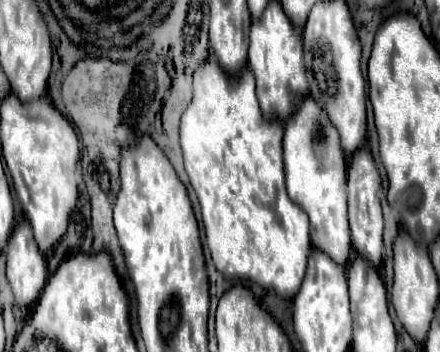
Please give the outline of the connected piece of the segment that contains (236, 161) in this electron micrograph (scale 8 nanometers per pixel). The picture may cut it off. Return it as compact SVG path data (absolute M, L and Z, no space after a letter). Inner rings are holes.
M206 59L198 71L194 73L194 97L192 103L188 105L188 109L184 111L182 119L180 119L180 145L184 151L184 167L188 173L188 179L198 195L200 207L202 207L202 223L204 223L204 231L206 231L206 243L210 249L210 257L214 261L214 267L218 273L222 273L224 277L246 277L256 281L262 287L274 289L278 297L282 299L292 299L296 295L296 291L300 289L300 279L304 279L304 267L310 255L310 235L308 235L308 215L304 215L302 207L296 207L296 203L292 203L288 199L286 187L284 187L284 157L282 157L282 137L284 137L284 127L278 121L266 121L260 113L258 107L258 99L256 99L256 91L254 91L254 79L252 79L252 71L244 69L242 75L230 77L226 75L220 65L216 63L216 59Z

